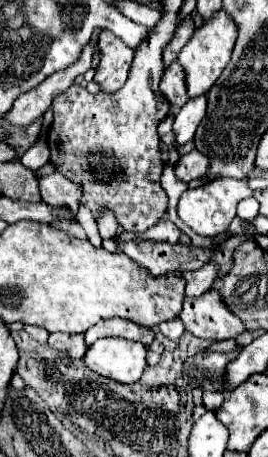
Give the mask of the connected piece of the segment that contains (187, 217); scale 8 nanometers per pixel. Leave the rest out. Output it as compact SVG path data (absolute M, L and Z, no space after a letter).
M214 179L204 187L198 189L186 189L178 201L178 217L198 235L202 237L214 237L228 229L232 219L236 217L236 205L238 201L252 197L252 191L246 187L246 181L238 179Z

